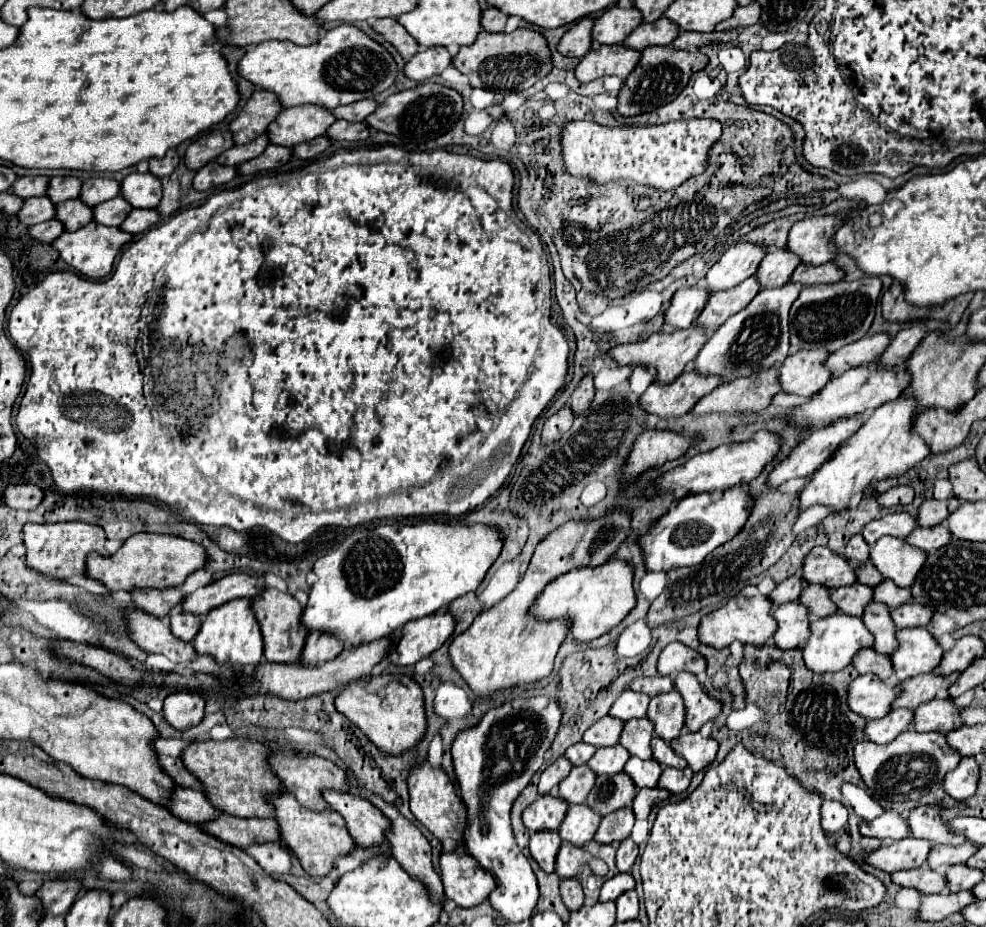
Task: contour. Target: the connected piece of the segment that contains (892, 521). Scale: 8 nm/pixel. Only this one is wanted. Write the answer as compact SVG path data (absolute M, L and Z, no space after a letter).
M893 512L893 514L887 514L887 516L879 518L879 520L869 522L861 530L861 536L869 546L873 546L873 542L877 542L877 538L881 538L881 536L907 538L915 530L915 526L917 526L917 522L915 522L915 518L911 514Z

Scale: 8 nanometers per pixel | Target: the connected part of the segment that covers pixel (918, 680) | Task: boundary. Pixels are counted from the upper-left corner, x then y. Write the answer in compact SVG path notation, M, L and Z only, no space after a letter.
M919 674L909 680L899 682L901 692L891 702L891 708L907 708L915 710L917 706L933 700L933 698L945 698L945 690L957 680L957 674L951 676L935 676L935 674Z

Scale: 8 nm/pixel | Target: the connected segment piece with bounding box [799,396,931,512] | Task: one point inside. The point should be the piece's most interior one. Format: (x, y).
(884, 447)

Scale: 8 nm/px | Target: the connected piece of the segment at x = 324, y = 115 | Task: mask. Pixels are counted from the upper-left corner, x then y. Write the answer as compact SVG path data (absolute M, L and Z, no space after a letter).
M317 106L285 108L267 126L269 144L293 148L301 142L309 142L317 136L323 136L333 122L335 118L331 116L331 112L321 110Z

